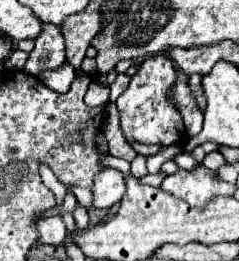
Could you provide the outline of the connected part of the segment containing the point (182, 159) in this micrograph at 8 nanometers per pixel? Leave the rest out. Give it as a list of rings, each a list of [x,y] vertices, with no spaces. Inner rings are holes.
[[[183,150],[180,154],[172,159],[178,167],[185,170],[191,170],[193,167],[198,165],[198,163],[193,159],[190,152]]]

